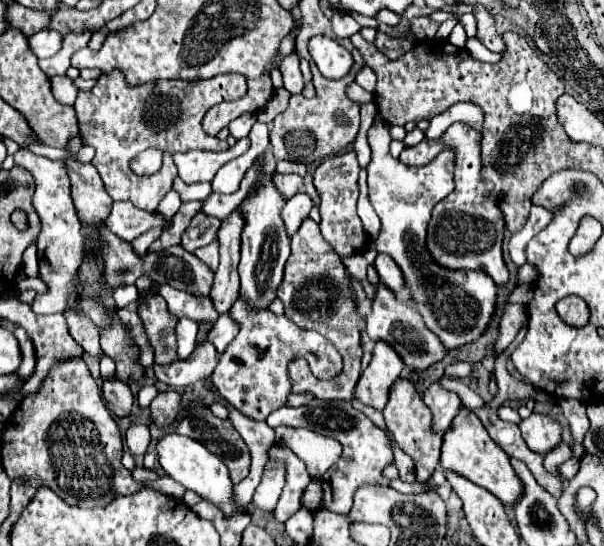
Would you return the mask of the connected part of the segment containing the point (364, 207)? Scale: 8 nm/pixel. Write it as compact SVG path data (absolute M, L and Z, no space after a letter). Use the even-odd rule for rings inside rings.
M366 169L360 171L360 197L358 197L358 215L364 223L366 233L376 239L378 231L380 231L380 219L376 215L376 211L372 209L370 201L368 201L368 183L366 183Z

